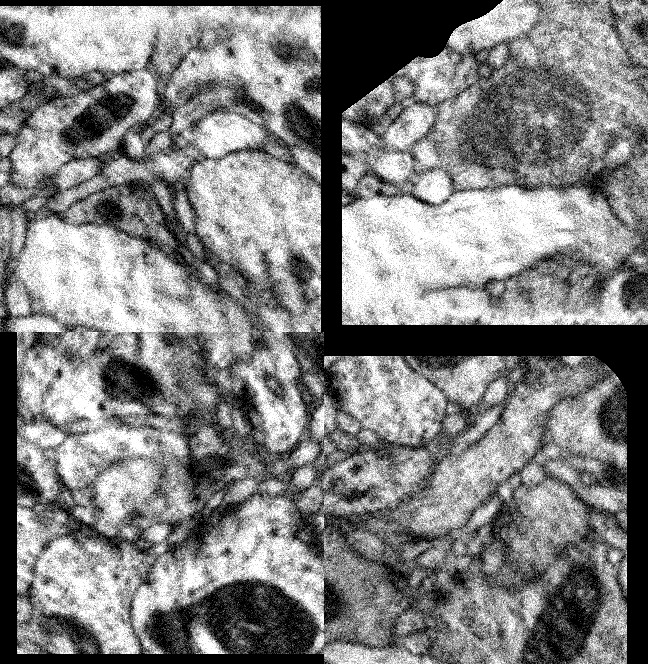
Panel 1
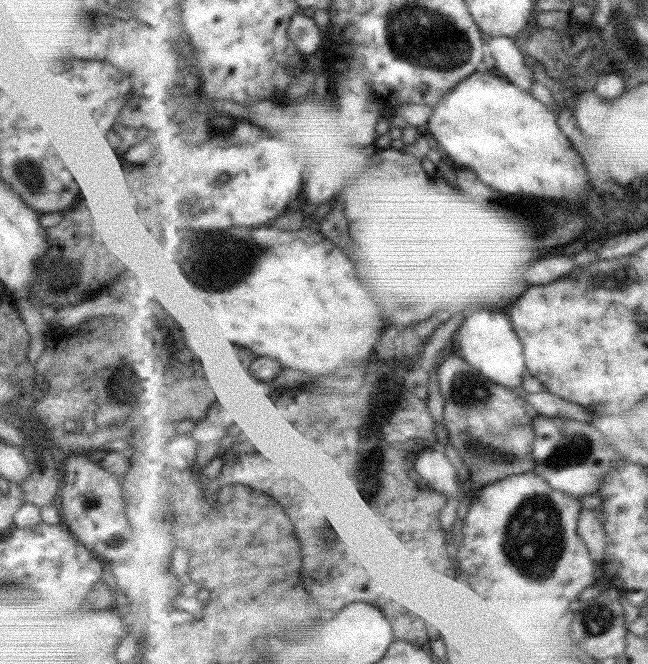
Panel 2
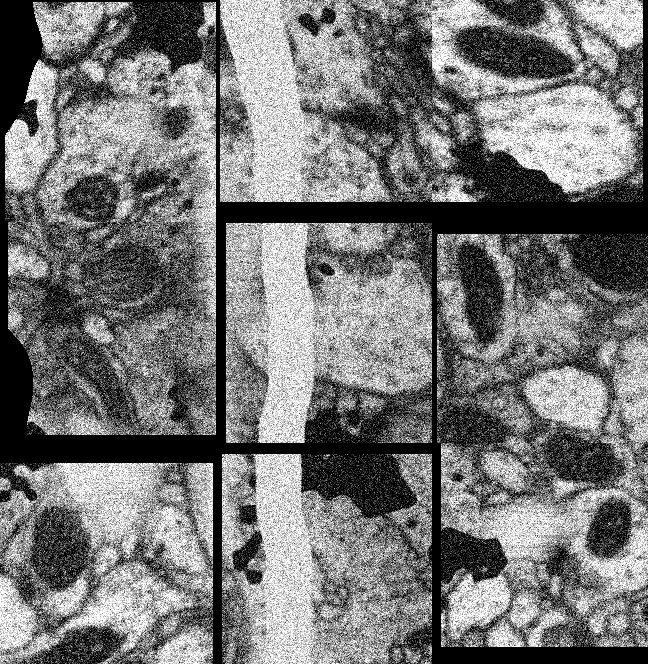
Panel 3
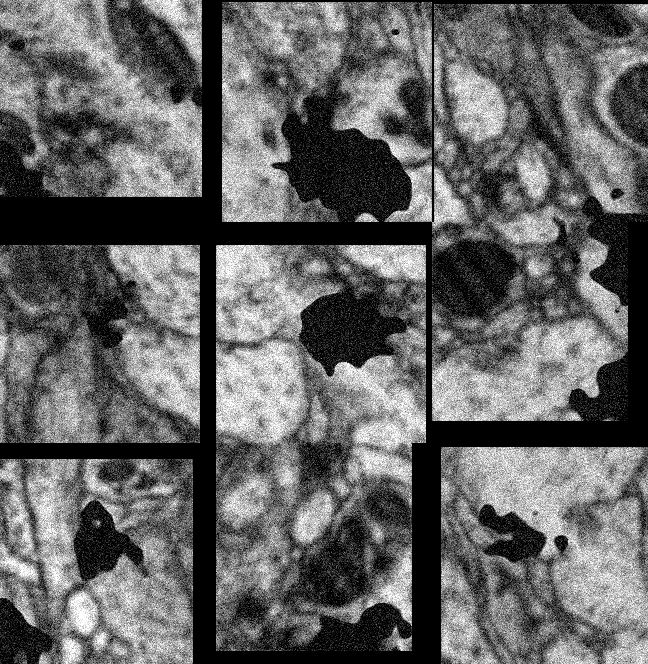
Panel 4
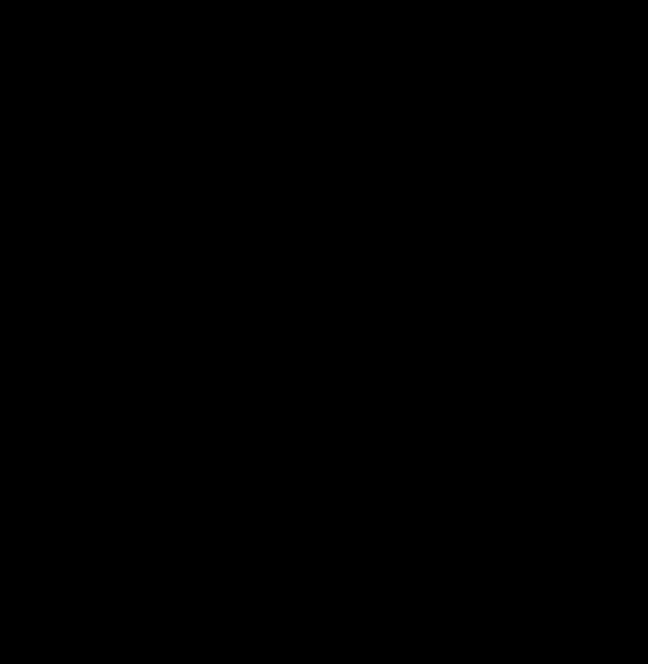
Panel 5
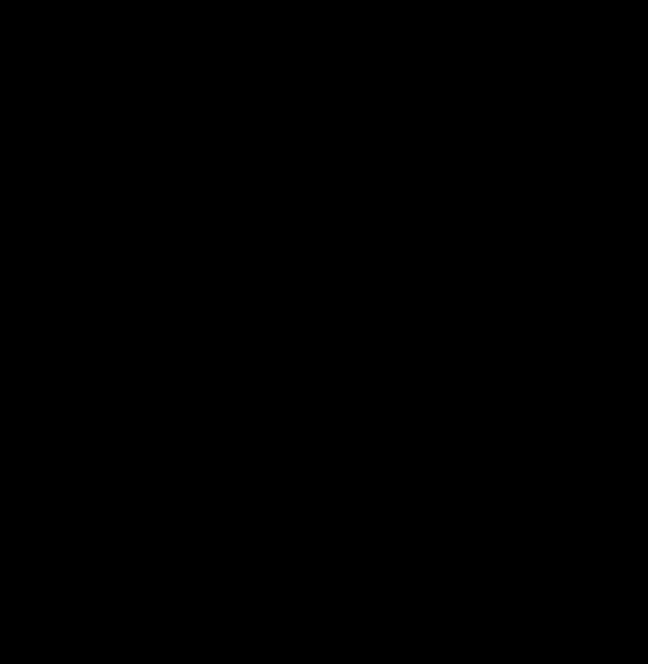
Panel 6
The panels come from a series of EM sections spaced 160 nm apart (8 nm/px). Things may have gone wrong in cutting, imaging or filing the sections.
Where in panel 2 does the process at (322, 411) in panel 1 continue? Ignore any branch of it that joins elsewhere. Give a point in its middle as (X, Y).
(327, 181)

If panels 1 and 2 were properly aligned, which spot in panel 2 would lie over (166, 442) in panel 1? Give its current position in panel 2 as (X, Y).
(227, 70)

